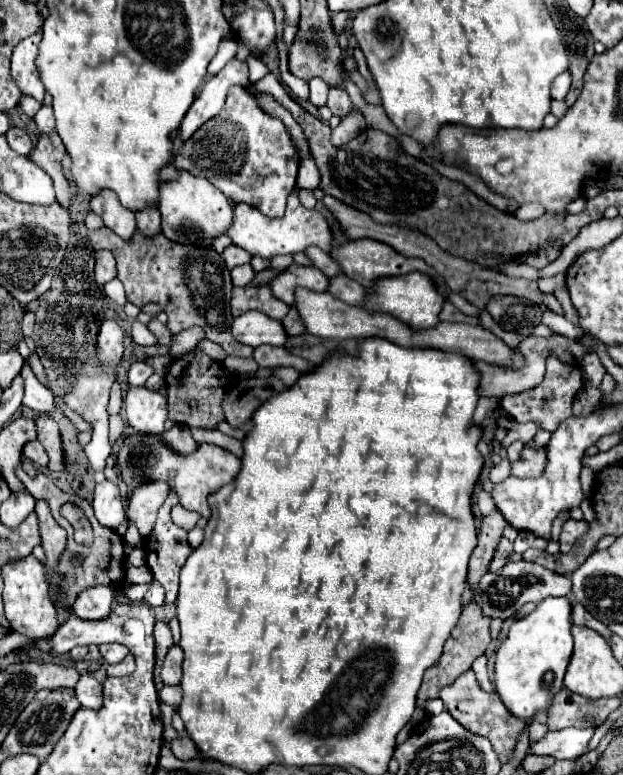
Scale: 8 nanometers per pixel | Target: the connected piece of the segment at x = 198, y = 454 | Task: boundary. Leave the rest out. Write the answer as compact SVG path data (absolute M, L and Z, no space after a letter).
M133 434L121 444L117 452L117 466L127 486L137 488L147 480L163 480L179 494L181 506L185 506L187 510L199 512L203 518L209 518L211 508L209 508L207 496L215 494L221 486L237 478L241 470L241 460L235 458L235 454L215 444L199 444L199 448L193 454L181 456L181 454L171 452L167 446L163 446L155 436Z

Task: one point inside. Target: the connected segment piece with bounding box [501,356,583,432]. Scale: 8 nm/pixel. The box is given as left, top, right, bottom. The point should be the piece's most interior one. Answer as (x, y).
(549, 403)

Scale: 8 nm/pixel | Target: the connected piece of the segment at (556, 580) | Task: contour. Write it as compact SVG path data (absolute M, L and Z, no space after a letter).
M507 562L497 572L487 572L481 582L477 584L477 592L473 600L481 606L483 614L489 618L511 618L525 602L541 602L547 596L571 596L571 580L569 576L561 576L557 572L551 572L539 564L531 562Z

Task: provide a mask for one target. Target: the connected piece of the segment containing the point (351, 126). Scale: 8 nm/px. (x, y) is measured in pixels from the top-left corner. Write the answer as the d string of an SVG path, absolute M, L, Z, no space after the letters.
M353 110L351 114L347 114L341 124L337 128L333 128L331 132L331 142L333 146L345 146L345 142L351 142L357 134L361 134L361 130L365 130L365 118L361 116L359 110Z

